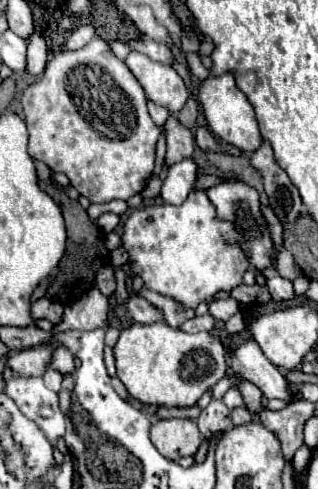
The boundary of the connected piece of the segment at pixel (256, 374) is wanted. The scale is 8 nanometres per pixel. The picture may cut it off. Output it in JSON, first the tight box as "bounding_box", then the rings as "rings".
{"bounding_box":[235,340,293,404],"rings":[[[249,340],[241,344],[235,350],[237,360],[241,362],[241,376],[249,382],[253,382],[267,398],[279,398],[287,404],[293,402],[293,394],[289,390],[289,382],[285,376],[279,372],[277,366],[273,366],[257,346],[257,342]]]}

